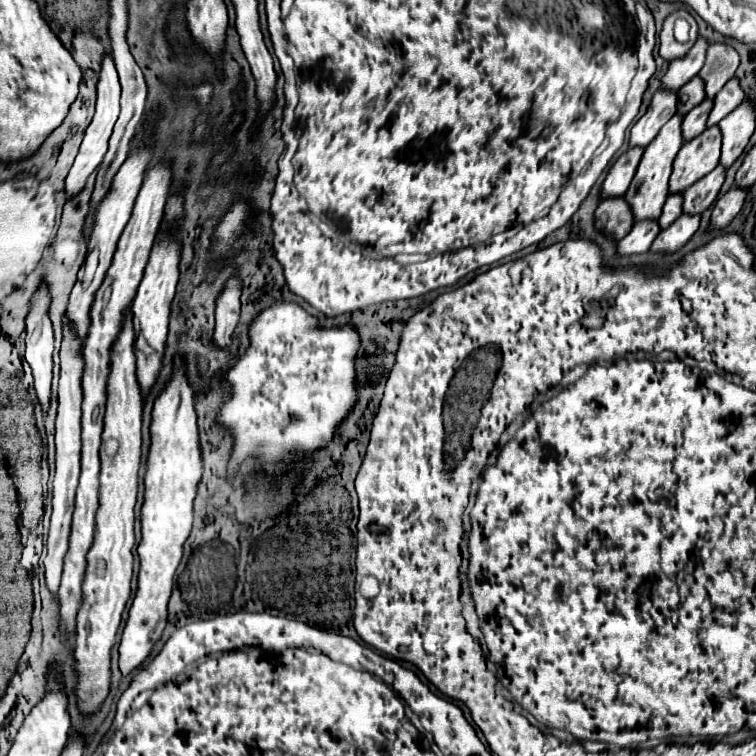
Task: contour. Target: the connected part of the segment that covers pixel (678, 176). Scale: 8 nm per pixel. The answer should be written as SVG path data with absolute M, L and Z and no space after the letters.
M717 125L707 127L701 135L687 141L679 149L673 161L669 191L671 193L685 191L689 185L693 185L697 179L701 179L719 165L719 155L721 155L721 131Z

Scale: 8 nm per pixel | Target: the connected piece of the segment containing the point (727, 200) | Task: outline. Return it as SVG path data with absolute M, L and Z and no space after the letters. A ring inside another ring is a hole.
M731 187L713 207L713 213L711 213L711 229L721 229L725 227L743 207L743 201L747 197L749 189L743 187Z

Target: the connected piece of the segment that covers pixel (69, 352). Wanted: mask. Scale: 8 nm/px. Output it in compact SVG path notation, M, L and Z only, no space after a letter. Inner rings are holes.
M63 315L63 341L61 341L61 377L59 377L59 407L57 407L57 423L55 423L55 445L57 445L57 473L53 479L53 515L51 515L51 529L49 529L49 551L45 557L45 579L47 579L47 587L51 593L57 593L59 589L59 581L61 581L61 569L63 569L63 557L67 553L67 545L69 545L69 527L71 527L71 515L73 515L73 503L75 503L75 489L77 489L77 479L79 479L79 455L81 455L81 375L83 375L83 357L79 355L81 351L81 339L79 335L75 335L75 331L71 331L71 327L67 327L67 315Z

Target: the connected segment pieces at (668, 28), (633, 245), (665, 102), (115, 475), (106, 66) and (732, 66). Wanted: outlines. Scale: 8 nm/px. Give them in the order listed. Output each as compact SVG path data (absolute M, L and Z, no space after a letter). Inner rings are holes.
M685 9L673 11L673 13L665 19L663 29L661 29L661 33L659 33L659 39L661 39L659 53L661 53L667 61L673 61L673 59L677 59L677 57L683 57L683 55L689 51L689 47L693 45L695 37L697 37L697 23L695 23L695 19L691 17L691 13L685 11ZM677 17L683 17L683 19L687 19L687 21L691 23L691 39L689 39L687 43L679 43L679 41L673 37L673 21L675 21Z
M643 219L643 221L637 221L631 229L631 233L627 237L623 237L617 245L617 251L621 255L633 255L633 253L645 253L653 239L661 233L661 227L659 227L659 221L655 219Z
M657 89L647 113L631 129L631 147L647 147L659 129L677 113L677 91Z
M131 307L125 311L127 323L123 331L119 331L119 339L115 339L115 347L111 347L111 371L107 377L107 409L105 409L105 425L103 425L103 441L115 439L119 443L119 451L115 457L107 457L101 451L101 475L99 475L99 509L95 515L95 539L87 553L87 571L83 579L83 607L79 607L77 619L77 675L79 675L79 707L83 715L89 715L99 709L103 699L109 693L109 659L111 647L115 643L115 633L121 623L123 609L129 601L131 593L131 577L133 577L133 507L137 499L137 471L141 459L141 407L143 395L139 391L139 381L135 379L135 329L131 319ZM97 559L105 561L105 575L97 577L95 567Z
M103 55L101 59L101 71L99 71L99 81L97 81L97 103L95 103L95 115L93 115L93 121L89 123L87 131L85 131L85 137L83 137L83 143L79 147L79 153L75 157L75 163L67 175L67 193L69 195L75 195L87 181L87 177L91 175L91 171L103 161L105 157L105 151L107 151L107 141L111 137L111 131L113 131L113 125L117 121L117 115L119 115L119 93L121 93L121 87L119 87L119 81L117 81L117 71L115 71L115 63L111 59L111 55Z
M711 43L707 49L707 61L699 71L705 81L707 97L715 97L717 91L735 75L739 67L739 55L729 43Z

